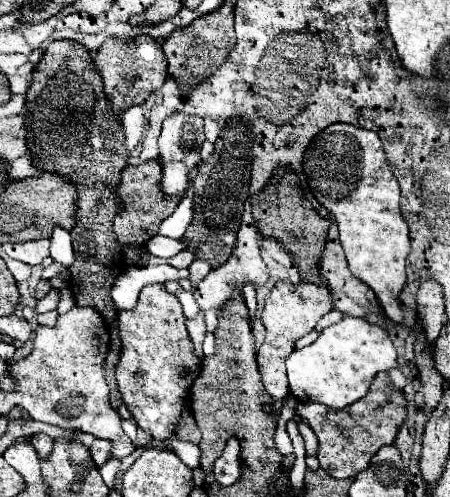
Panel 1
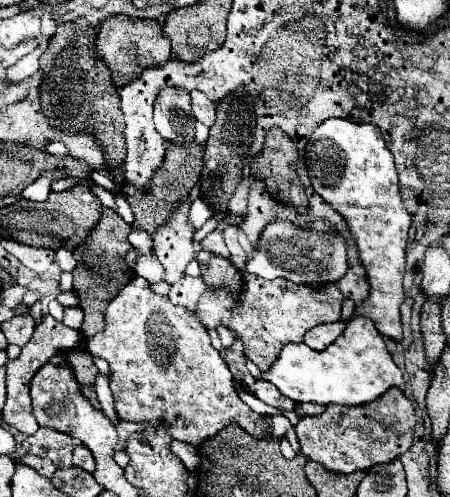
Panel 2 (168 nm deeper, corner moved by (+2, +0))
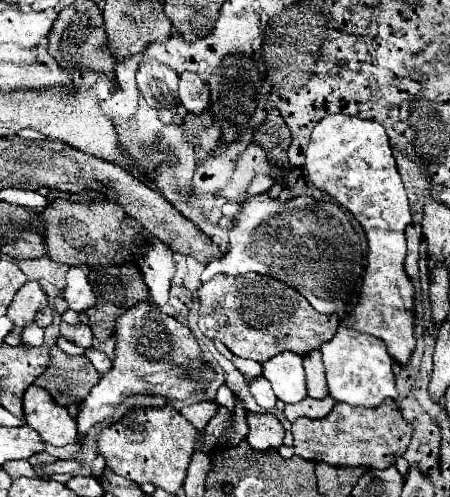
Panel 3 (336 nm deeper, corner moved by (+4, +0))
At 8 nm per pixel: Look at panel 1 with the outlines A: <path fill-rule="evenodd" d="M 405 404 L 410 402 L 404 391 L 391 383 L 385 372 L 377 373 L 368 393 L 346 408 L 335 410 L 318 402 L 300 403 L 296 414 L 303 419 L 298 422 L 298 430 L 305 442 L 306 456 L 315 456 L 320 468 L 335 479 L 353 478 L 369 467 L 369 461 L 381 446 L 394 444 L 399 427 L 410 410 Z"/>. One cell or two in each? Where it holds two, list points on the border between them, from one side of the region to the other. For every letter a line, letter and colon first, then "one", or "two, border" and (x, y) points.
A: two, border (303, 421), (317, 438), (316, 456)

